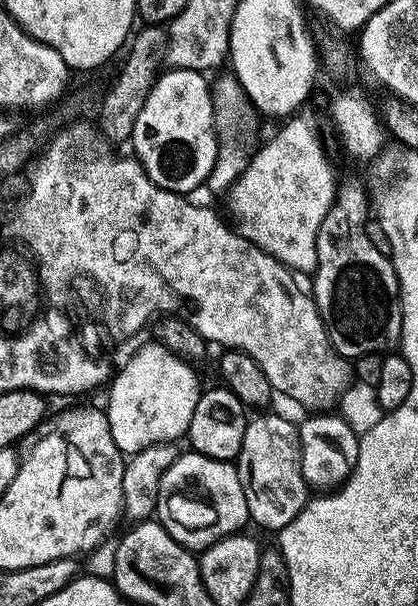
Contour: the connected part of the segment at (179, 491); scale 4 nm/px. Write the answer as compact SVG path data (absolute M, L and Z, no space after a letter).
M195 451L186 453L178 455L176 462L168 468L167 473L160 480L155 518L176 541L189 551L201 552L222 537L238 533L242 529L240 527L248 523L249 511L237 467L232 461L207 458L206 455L200 455Z

